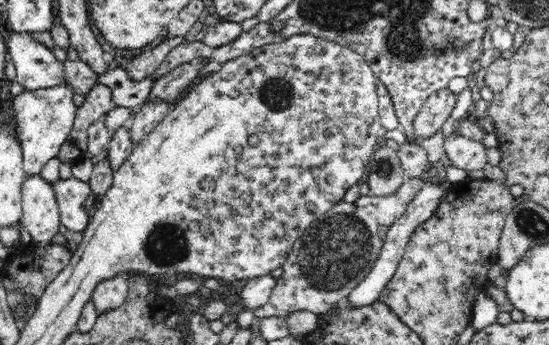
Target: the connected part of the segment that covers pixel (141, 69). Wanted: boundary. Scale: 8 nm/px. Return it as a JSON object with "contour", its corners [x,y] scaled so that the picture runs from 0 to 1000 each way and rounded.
{"contour":[[[359,61],[339,107],[319,104],[319,110],[304,107],[290,133],[268,151],[257,151],[251,162],[240,168],[226,197],[228,217],[239,232],[260,232],[275,223],[275,214],[290,197],[290,188],[301,174],[301,165],[326,128],[353,113],[366,90],[368,67]]]}

